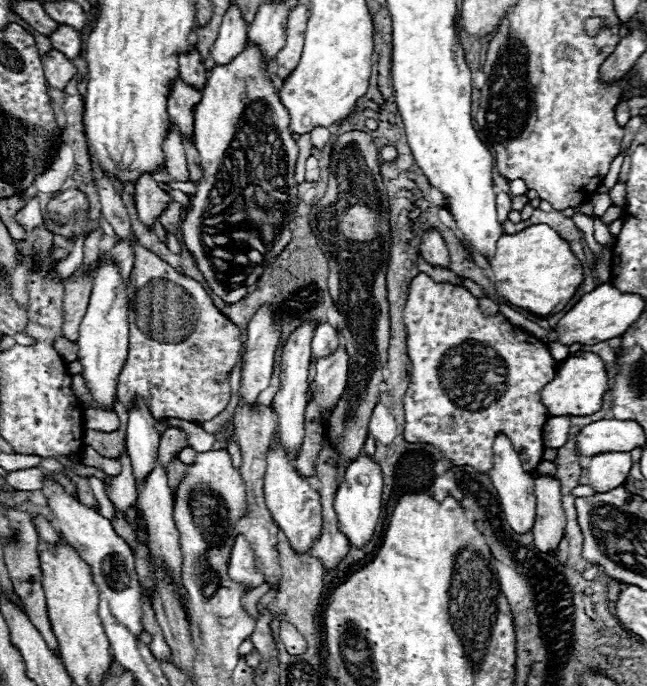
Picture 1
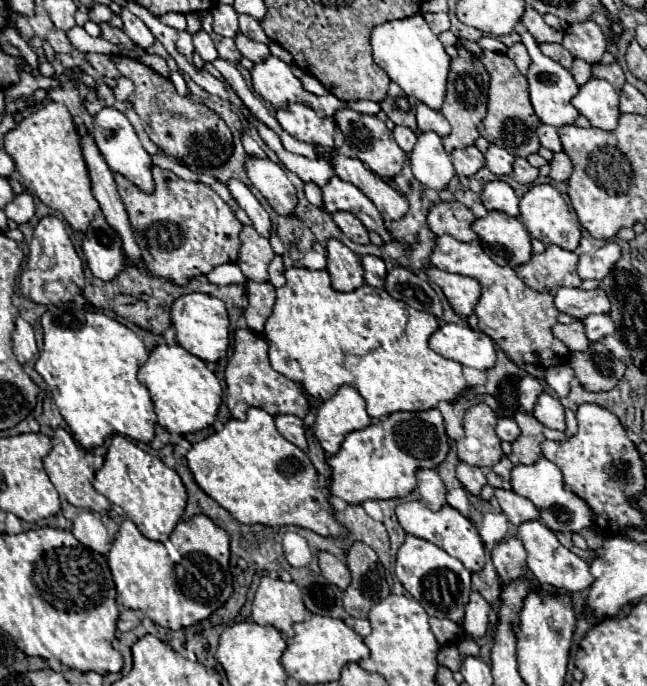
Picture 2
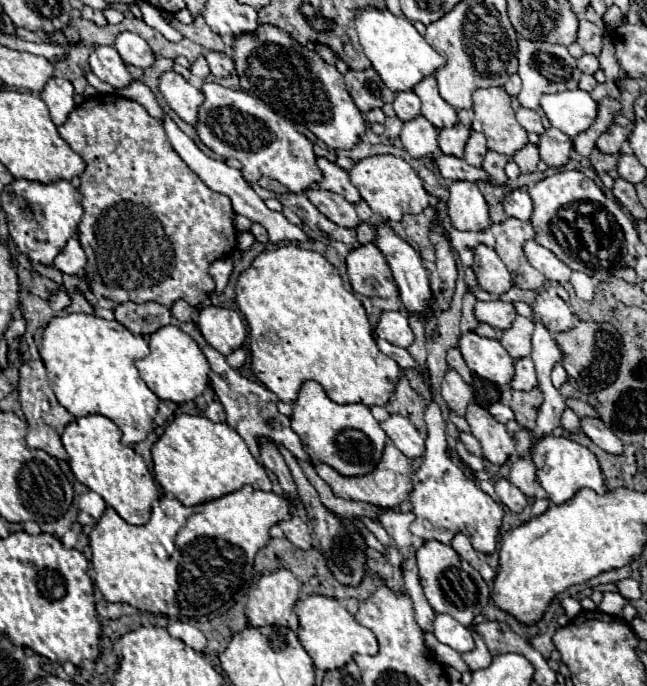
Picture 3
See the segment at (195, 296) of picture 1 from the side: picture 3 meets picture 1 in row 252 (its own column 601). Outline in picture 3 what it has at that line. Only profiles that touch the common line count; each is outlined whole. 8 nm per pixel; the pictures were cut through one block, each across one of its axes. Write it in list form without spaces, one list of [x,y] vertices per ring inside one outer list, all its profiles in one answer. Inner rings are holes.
[[[614,124],[608,132],[600,134],[600,138],[596,140],[596,148],[602,152],[602,154],[618,154],[620,152],[620,146],[622,142],[628,138],[628,132],[626,128]]]

